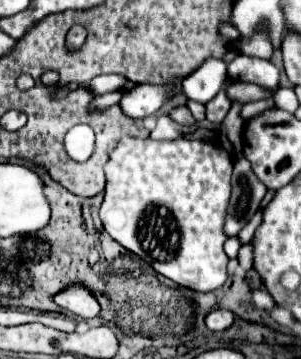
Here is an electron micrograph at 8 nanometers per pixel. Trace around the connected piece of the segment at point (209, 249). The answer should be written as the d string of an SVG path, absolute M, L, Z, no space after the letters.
M125 136L111 152L105 164L105 200L101 204L101 222L107 234L133 254L145 254L145 260L163 276L173 282L211 292L227 280L229 256L223 250L227 234L223 232L223 216L231 200L231 172L233 156L221 146L219 138L213 140L153 140Z

